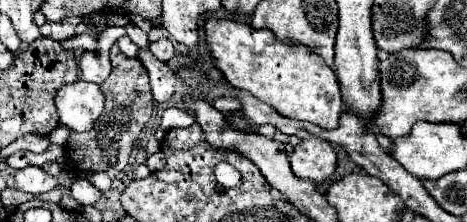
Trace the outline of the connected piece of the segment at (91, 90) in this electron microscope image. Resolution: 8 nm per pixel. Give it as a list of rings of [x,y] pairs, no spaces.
[[[79,80],[75,84],[63,86],[57,92],[55,104],[63,126],[75,132],[87,132],[99,118],[105,106],[105,96],[99,84]]]

